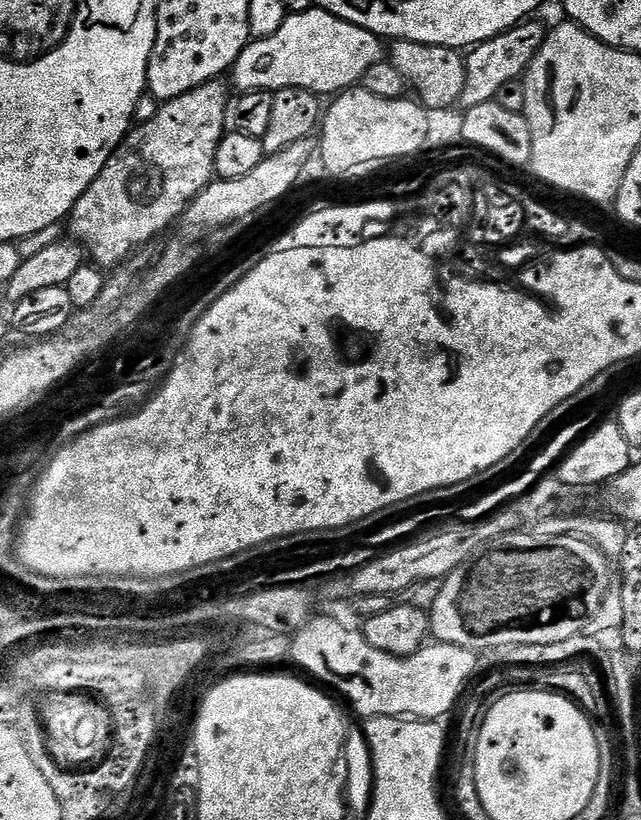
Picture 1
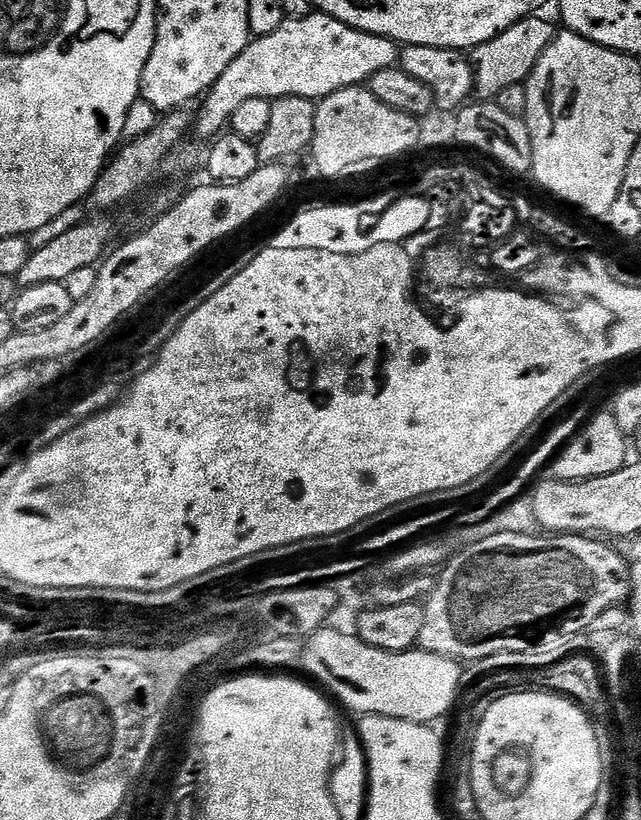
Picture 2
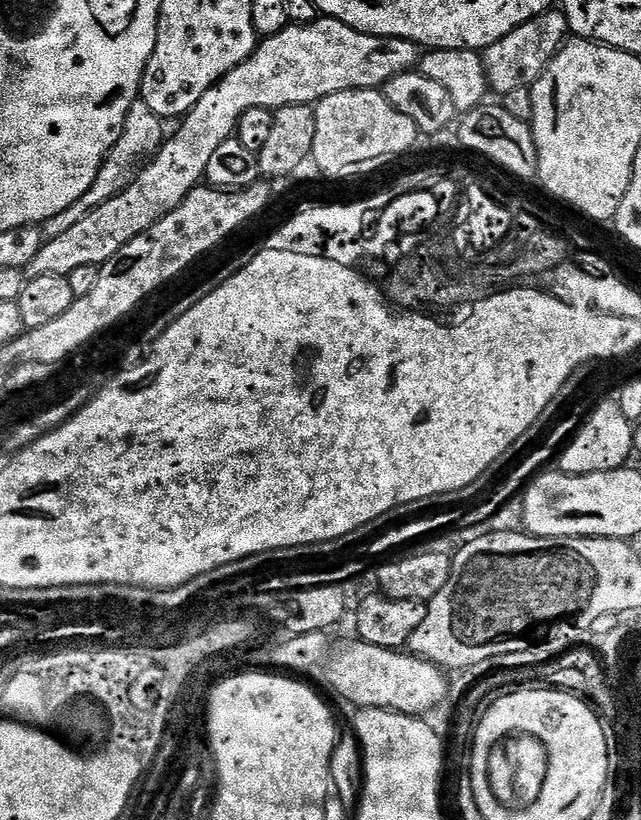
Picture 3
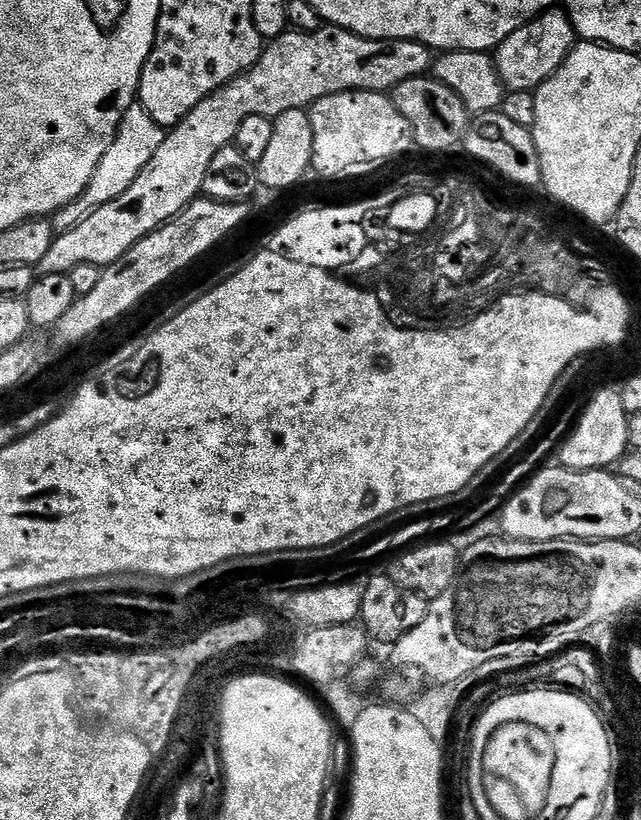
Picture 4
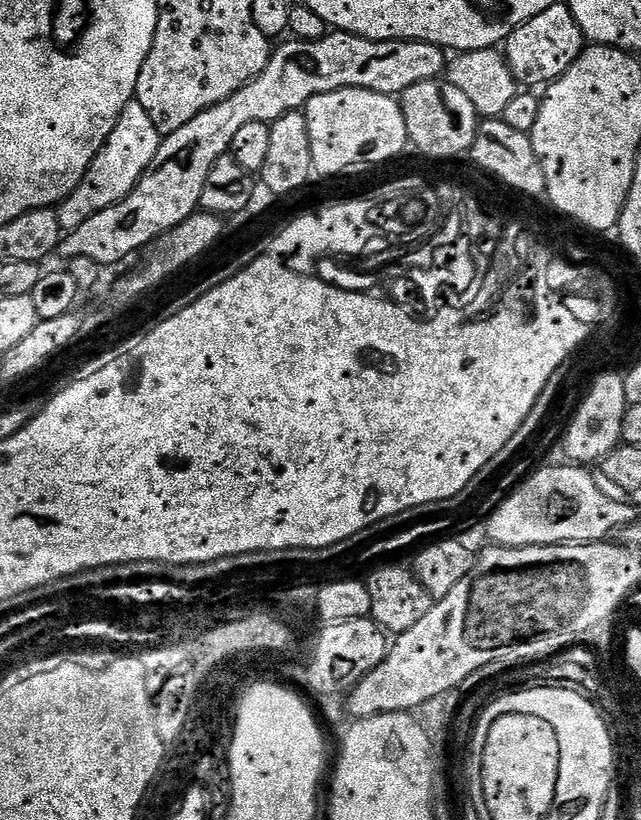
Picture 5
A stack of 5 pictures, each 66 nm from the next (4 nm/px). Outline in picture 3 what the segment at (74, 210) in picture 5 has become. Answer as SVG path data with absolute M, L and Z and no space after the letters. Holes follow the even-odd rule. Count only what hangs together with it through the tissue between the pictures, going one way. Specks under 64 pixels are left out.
M143 102L132 104L130 114L126 114L122 134L118 138L118 142L114 142L110 155L104 159L104 164L98 172L98 178L94 180L94 186L90 186L90 190L86 190L86 194L82 194L82 198L78 198L78 202L74 202L74 206L70 206L70 210L62 210L62 214L54 214L54 218L50 218L43 224L42 231L45 237L53 240L58 238L58 234L66 234L66 230L71 230L76 223L82 222L82 218L86 218L91 212L98 210L98 206L110 202L110 198L114 198L118 193L125 192L129 184L136 179L136 173L141 167L142 161L159 152L161 144L166 139L164 124L165 121L158 114L154 114L154 110L150 110L150 106L146 106Z

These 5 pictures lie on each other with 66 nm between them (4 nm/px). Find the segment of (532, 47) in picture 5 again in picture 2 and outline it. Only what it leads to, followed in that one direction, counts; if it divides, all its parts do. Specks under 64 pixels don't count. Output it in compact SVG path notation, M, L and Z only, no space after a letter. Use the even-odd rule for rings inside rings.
M540 14L527 16L526 19L490 38L490 42L482 42L482 46L471 49L474 92L481 101L495 101L496 96L502 94L502 90L506 90L506 86L524 84L534 66L538 66L538 58L542 58L546 46L550 46L558 31L557 25L552 25L542 17Z

